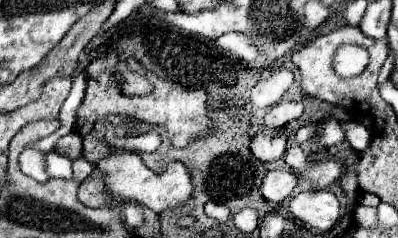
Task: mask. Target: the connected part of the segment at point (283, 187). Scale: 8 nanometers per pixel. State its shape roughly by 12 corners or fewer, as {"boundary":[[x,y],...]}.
{"boundary":[[268,171],[262,195],[280,203],[294,191],[298,177],[290,171]]}

